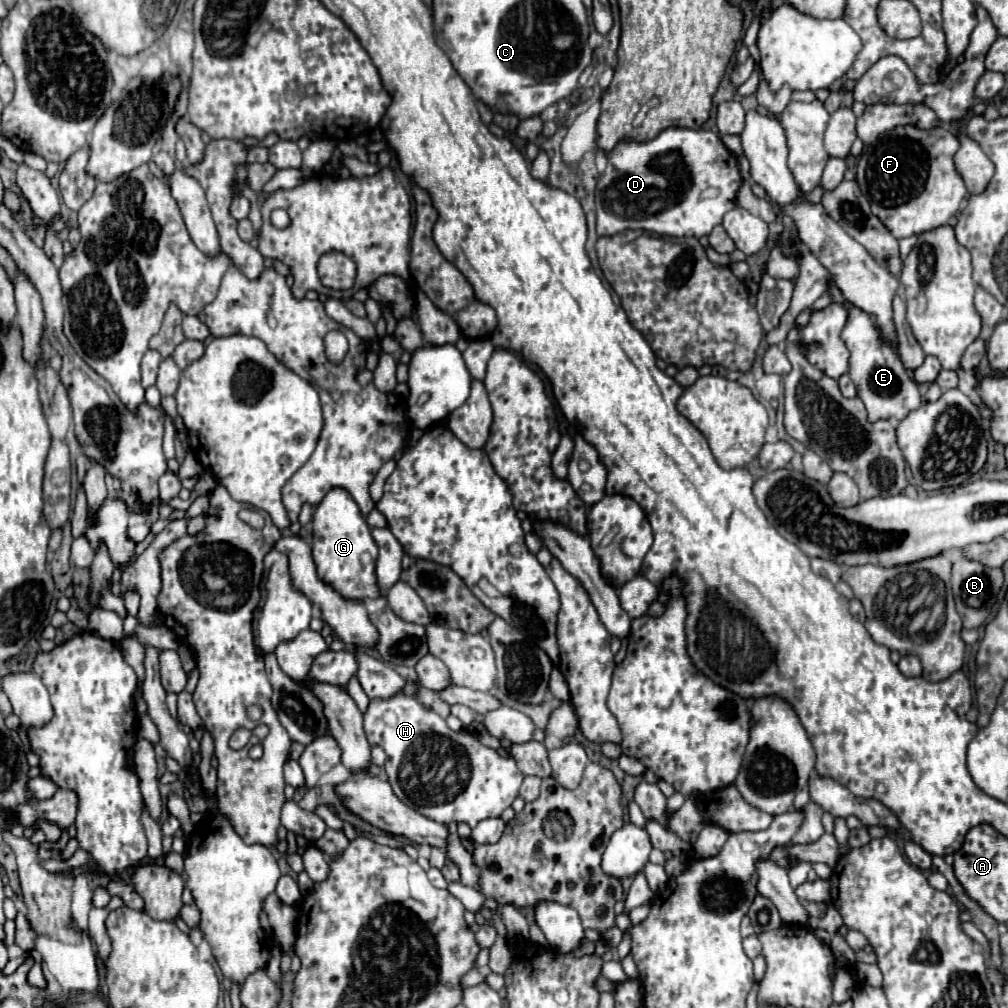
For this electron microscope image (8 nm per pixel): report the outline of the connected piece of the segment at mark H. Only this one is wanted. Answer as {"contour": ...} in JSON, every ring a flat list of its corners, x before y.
{"contour":[[398,693,390,699,370,699,370,705,364,713,364,733,370,747,378,745,386,753,384,769,396,797,400,797,400,801,404,801,410,809,438,823,468,823,474,829,482,819,500,817,502,811,508,809,518,797,524,775,512,757,502,757,496,749,482,745,476,735,466,729,452,731,446,725,446,719,442,719,432,709,424,709,414,697,406,693]]}

